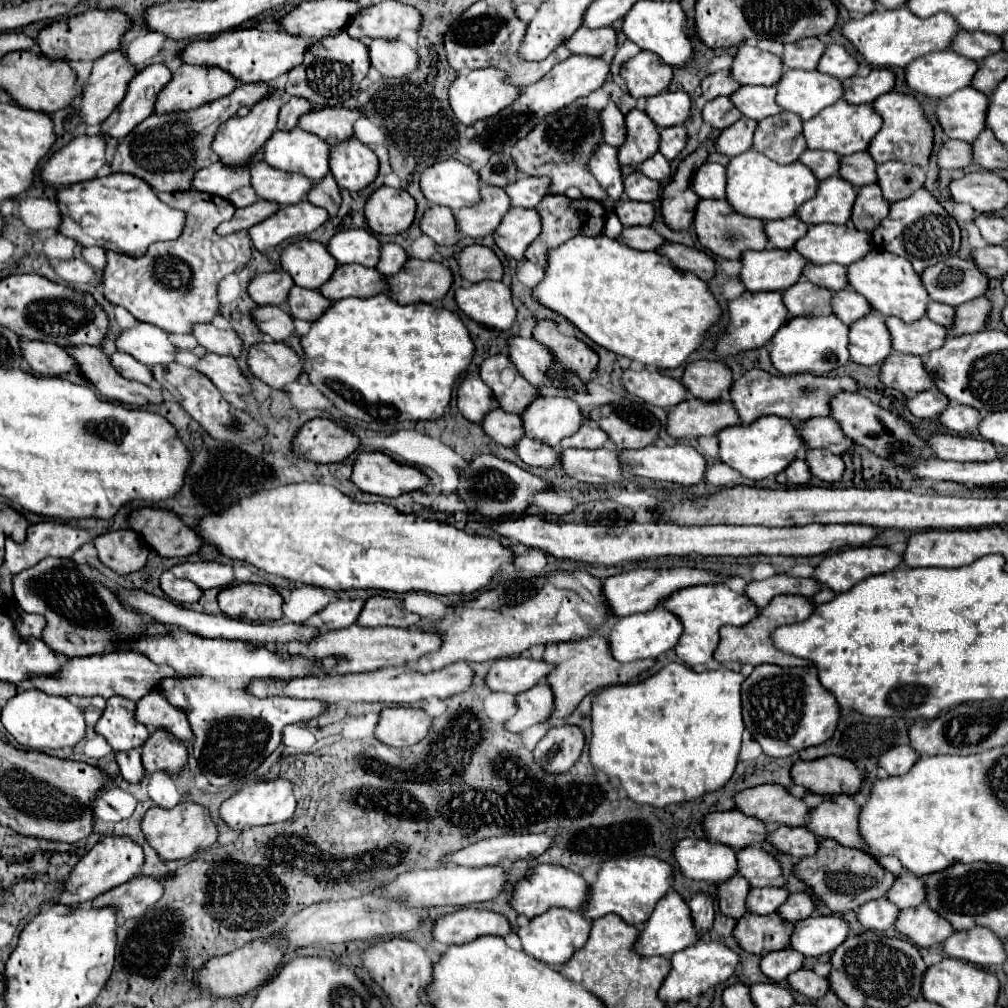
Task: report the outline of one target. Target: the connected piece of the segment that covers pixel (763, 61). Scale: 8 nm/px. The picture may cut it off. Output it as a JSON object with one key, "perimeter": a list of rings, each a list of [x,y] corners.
{"perimeter":[[[743,44],[731,64],[731,78],[745,84],[761,84],[761,86],[773,86],[777,84],[777,78],[781,78],[781,58],[773,56],[769,52],[763,52],[755,46]]]}

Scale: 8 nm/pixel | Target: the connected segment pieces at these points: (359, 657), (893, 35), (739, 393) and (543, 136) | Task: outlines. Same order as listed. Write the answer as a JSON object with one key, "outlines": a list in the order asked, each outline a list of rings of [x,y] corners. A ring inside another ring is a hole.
{"outlines":[[[[353,624],[345,630],[333,630],[333,632],[323,632],[321,638],[313,638],[307,648],[299,646],[299,642],[291,642],[291,646],[277,646],[277,650],[283,656],[289,654],[303,654],[309,660],[321,660],[325,656],[341,656],[347,662],[337,664],[333,670],[335,674],[345,674],[345,672],[371,672],[387,666],[401,666],[401,664],[411,664],[417,662],[417,658],[423,658],[429,652],[437,652],[441,648],[441,634],[435,630],[419,630],[419,628],[391,628],[391,626],[381,626],[381,628],[363,628],[359,624]]],[[[899,6],[895,10],[871,12],[863,18],[849,20],[847,24],[843,24],[841,34],[857,48],[857,52],[865,58],[867,64],[879,66],[879,68],[893,68],[893,66],[905,68],[909,62],[913,62],[919,56],[925,56],[937,50],[947,50],[957,30],[959,30],[959,24],[953,20],[953,16],[945,12],[923,20],[911,14],[907,6]]],[[[749,370],[731,386],[731,402],[743,424],[749,424],[761,416],[781,416],[789,420],[807,420],[813,416],[829,416],[829,400],[839,392],[857,392],[855,380],[849,376],[813,376],[813,374],[795,374],[795,376],[773,376],[763,370]]],[[[573,104],[571,108],[567,106],[565,110],[559,110],[557,114],[545,118],[545,122],[537,124],[537,130],[533,130],[533,134],[529,134],[521,142],[517,142],[517,146],[513,146],[511,158],[521,174],[551,178],[549,186],[551,194],[565,194],[569,186],[577,186],[585,198],[601,202],[607,194],[605,190],[601,190],[597,180],[587,172],[589,154],[597,148],[601,140],[603,138],[601,138],[601,126],[597,126],[597,110],[587,110]],[[551,134],[559,134],[559,146],[553,144]]]]}

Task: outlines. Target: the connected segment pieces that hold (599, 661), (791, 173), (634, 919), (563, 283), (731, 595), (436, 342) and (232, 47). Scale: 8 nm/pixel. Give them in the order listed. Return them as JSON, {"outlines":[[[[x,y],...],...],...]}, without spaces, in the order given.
{"outlines":[[[[589,636],[585,640],[577,640],[577,642],[555,642],[555,644],[549,644],[545,648],[545,654],[543,658],[547,662],[553,662],[555,664],[555,670],[553,674],[549,674],[547,682],[549,686],[553,688],[553,694],[555,694],[555,710],[553,710],[553,718],[555,716],[567,716],[571,714],[577,704],[591,692],[599,690],[599,688],[605,688],[605,686],[613,686],[613,684],[629,684],[631,680],[635,680],[641,672],[649,670],[655,660],[649,658],[649,660],[633,660],[633,662],[617,662],[611,654],[611,646],[607,642],[607,638],[601,638],[601,636]]],[[[747,150],[731,158],[727,164],[727,202],[737,214],[749,218],[773,216],[773,218],[759,218],[759,220],[775,220],[781,218],[777,214],[793,216],[797,208],[817,192],[817,184],[819,184],[817,178],[801,162],[781,166],[753,150]]],[[[653,856],[635,858],[609,858],[601,864],[597,880],[589,884],[589,900],[583,906],[583,916],[589,920],[601,918],[605,914],[617,914],[629,926],[641,926],[653,912],[659,898],[671,890],[673,868]]],[[[577,234],[547,254],[549,258],[545,266],[545,278],[531,290],[533,298],[541,306],[567,318],[601,348],[637,360],[645,366],[677,368],[683,364],[685,358],[699,348],[703,334],[721,314],[707,284],[695,274],[677,270],[669,258],[661,254],[657,256],[655,252],[637,252],[619,240],[607,238],[605,234]]],[[[699,584],[693,588],[683,588],[677,594],[669,596],[663,602],[663,608],[669,608],[673,614],[677,614],[683,624],[683,634],[679,638],[679,644],[675,646],[675,652],[689,666],[709,664],[713,660],[721,626],[745,626],[759,614],[759,608],[745,594],[733,592],[727,584]]],[[[387,294],[333,302],[329,310],[311,324],[311,330],[301,336],[301,348],[305,360],[303,370],[309,382],[317,386],[341,414],[363,422],[379,420],[381,424],[441,418],[451,402],[453,384],[473,358],[473,342],[457,314],[445,308],[433,308],[431,304],[399,306]]],[[[257,28],[249,30],[233,30],[223,32],[215,38],[201,38],[191,42],[185,50],[179,52],[179,60],[185,64],[199,64],[199,66],[217,66],[227,70],[235,80],[247,82],[273,82],[281,74],[289,72],[289,68],[301,62],[301,54],[305,46],[311,46],[311,40],[301,40],[297,36],[289,36],[285,32],[261,32]]]]}

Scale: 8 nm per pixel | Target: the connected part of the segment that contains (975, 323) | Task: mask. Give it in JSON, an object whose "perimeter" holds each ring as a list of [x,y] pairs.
{"perimeter":[[[979,296],[975,300],[969,300],[955,308],[955,320],[949,328],[951,336],[965,336],[983,330],[985,318],[989,314],[989,300],[985,296]]]}

